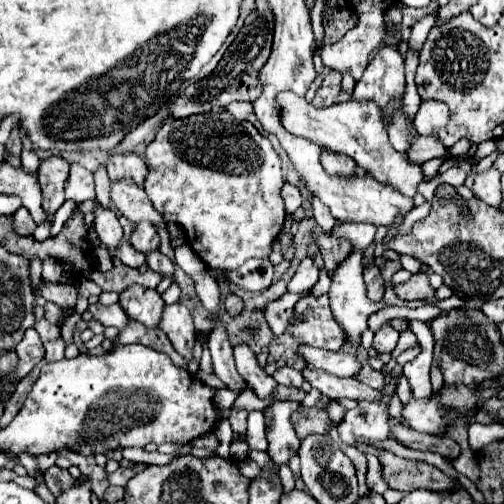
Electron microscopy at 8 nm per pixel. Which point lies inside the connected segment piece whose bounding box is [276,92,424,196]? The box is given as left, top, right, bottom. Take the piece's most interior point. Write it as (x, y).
(355, 128)

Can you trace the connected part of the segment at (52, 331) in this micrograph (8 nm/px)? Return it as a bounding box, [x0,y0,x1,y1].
[36,320,60,342]

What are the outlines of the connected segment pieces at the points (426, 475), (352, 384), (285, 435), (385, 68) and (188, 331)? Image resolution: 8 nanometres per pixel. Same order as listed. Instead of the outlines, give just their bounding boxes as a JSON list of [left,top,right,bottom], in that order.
[[378,450,454,494],[302,368,378,400],[264,402,300,464],[354,44,404,108],[160,302,196,360]]

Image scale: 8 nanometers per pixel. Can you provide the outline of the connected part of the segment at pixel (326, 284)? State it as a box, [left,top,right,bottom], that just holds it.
[312,268,330,296]

